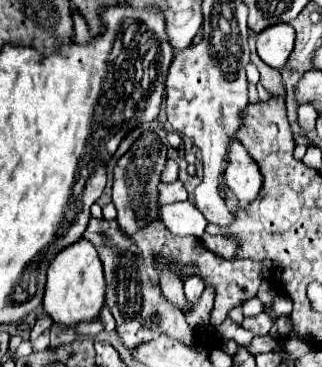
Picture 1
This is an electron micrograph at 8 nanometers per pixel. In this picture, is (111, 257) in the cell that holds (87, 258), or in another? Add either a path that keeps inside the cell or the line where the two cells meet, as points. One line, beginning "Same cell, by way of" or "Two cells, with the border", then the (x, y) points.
Two cells, with the border (98, 253), (98, 256), (101, 260), (101, 265), (103, 266), (103, 273), (106, 285), (107, 298), (105, 299), (105, 303)

